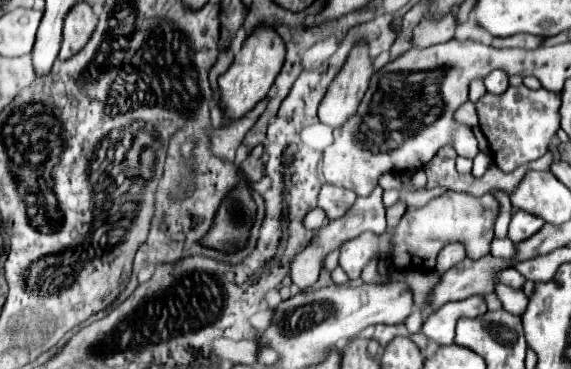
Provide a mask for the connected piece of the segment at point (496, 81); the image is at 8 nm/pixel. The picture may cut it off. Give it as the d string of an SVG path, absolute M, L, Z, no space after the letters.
M494 70L484 78L484 84L490 94L504 94L508 88L508 76L502 70Z

